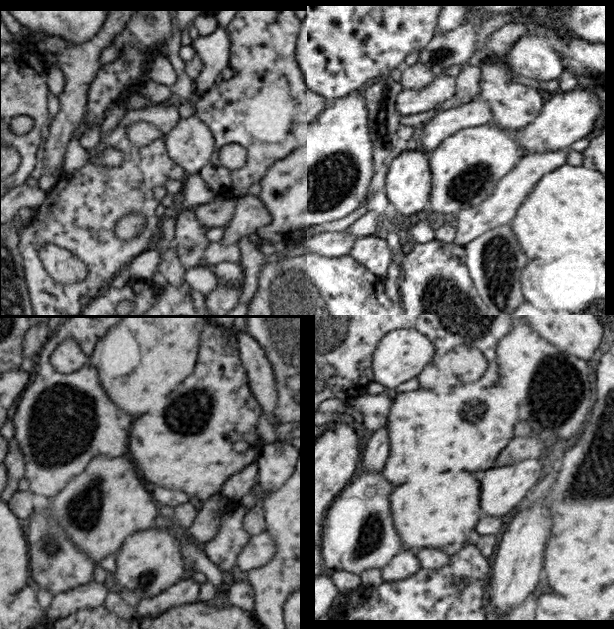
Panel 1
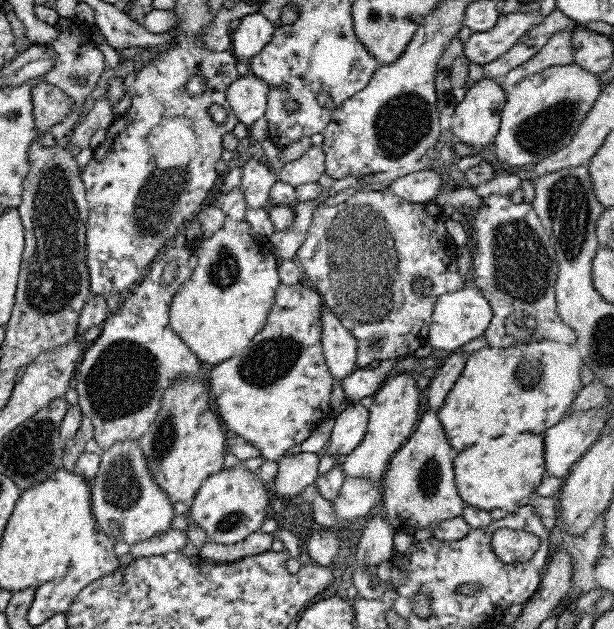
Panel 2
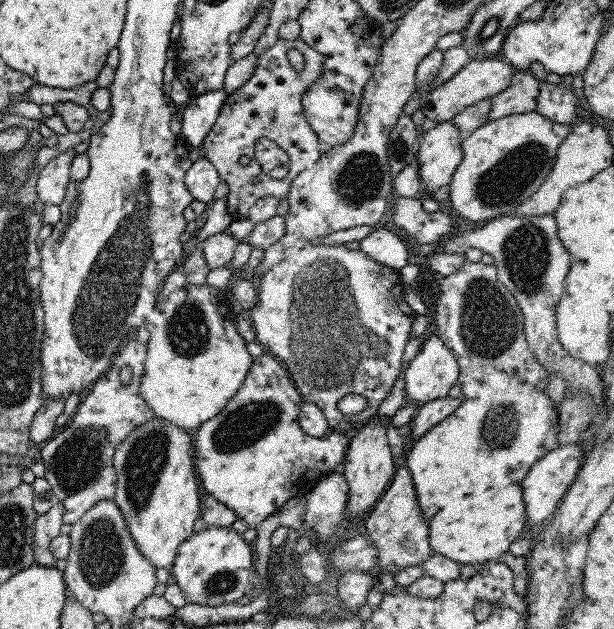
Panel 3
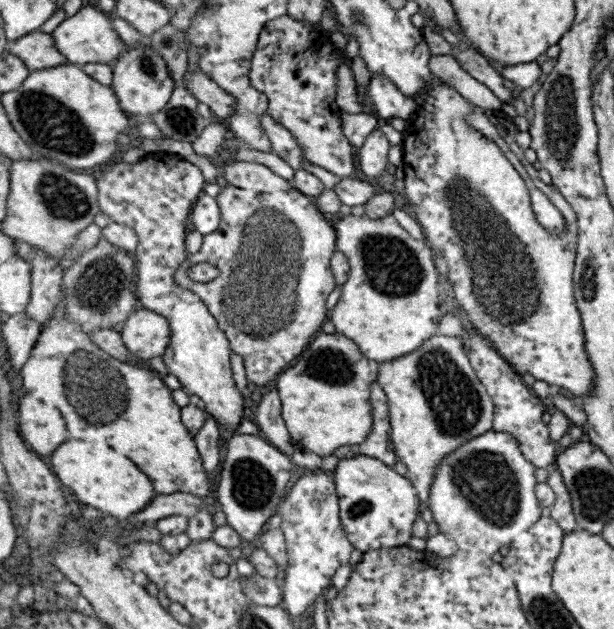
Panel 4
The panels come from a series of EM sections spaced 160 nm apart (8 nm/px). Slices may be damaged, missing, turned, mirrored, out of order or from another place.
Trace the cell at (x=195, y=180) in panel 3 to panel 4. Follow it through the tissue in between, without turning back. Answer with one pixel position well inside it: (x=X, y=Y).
(x=372, y=156)

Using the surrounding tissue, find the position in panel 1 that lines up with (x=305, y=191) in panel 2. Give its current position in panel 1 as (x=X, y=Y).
(x=253, y=241)

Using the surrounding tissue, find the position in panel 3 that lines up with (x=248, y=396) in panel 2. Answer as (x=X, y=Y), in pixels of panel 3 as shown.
(x=212, y=471)

